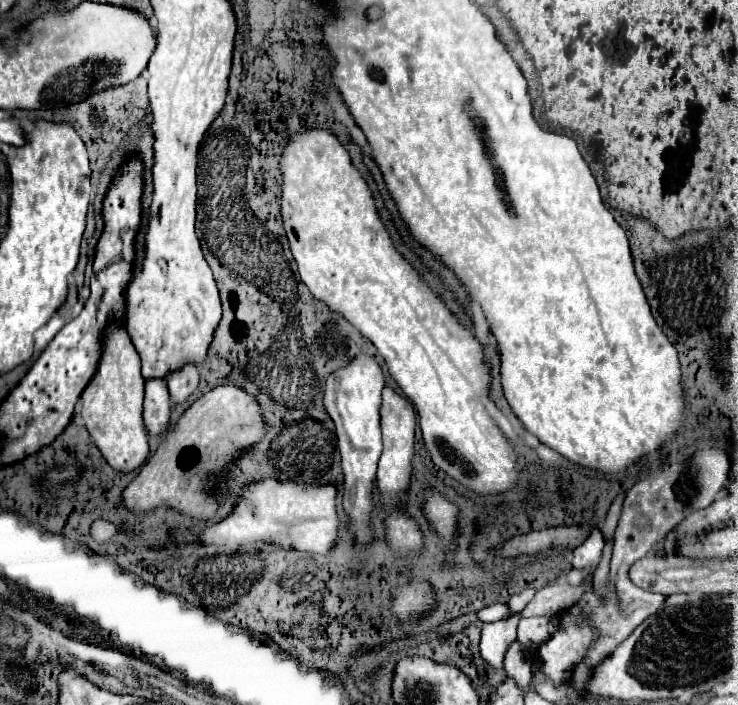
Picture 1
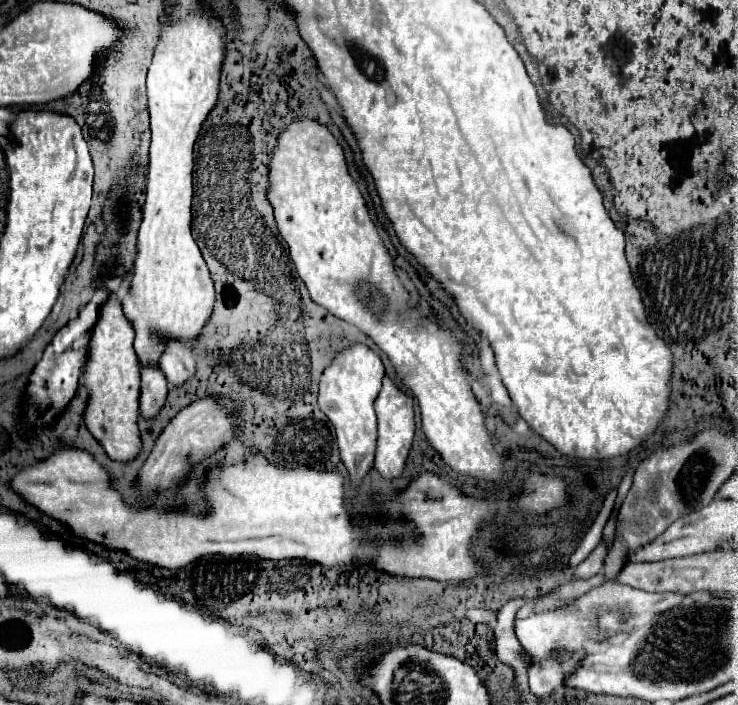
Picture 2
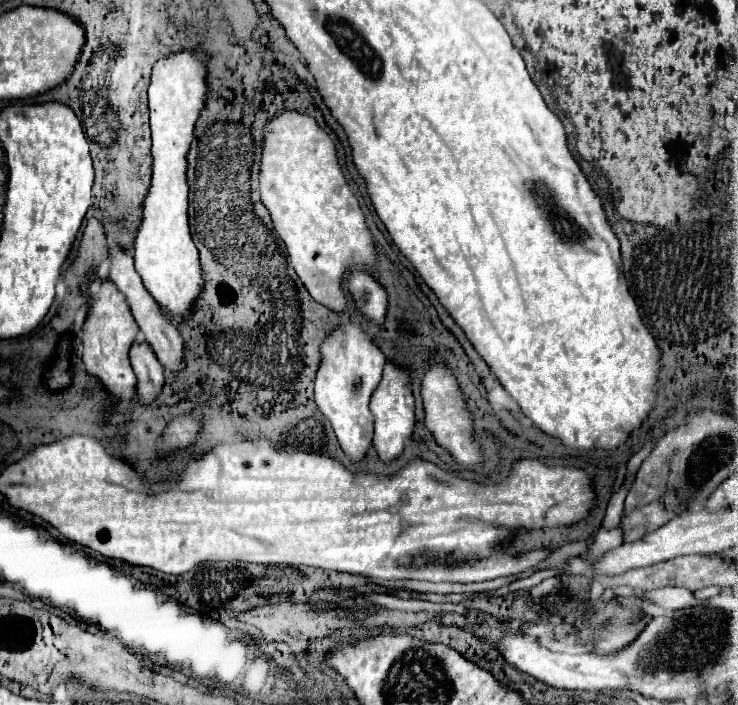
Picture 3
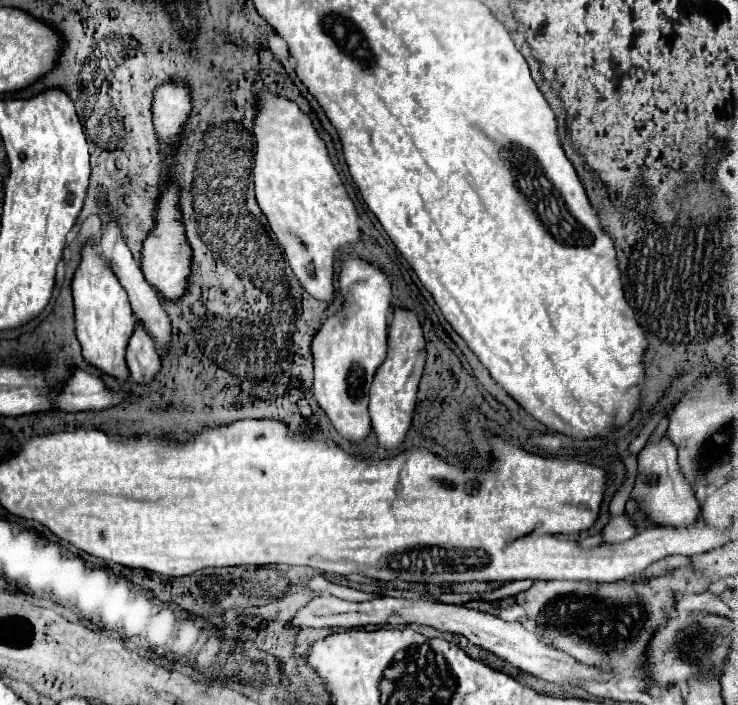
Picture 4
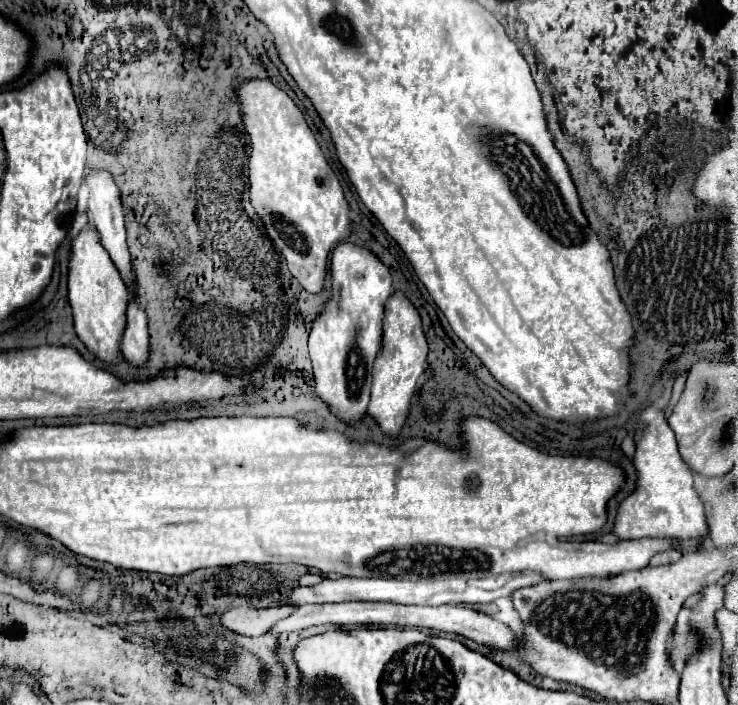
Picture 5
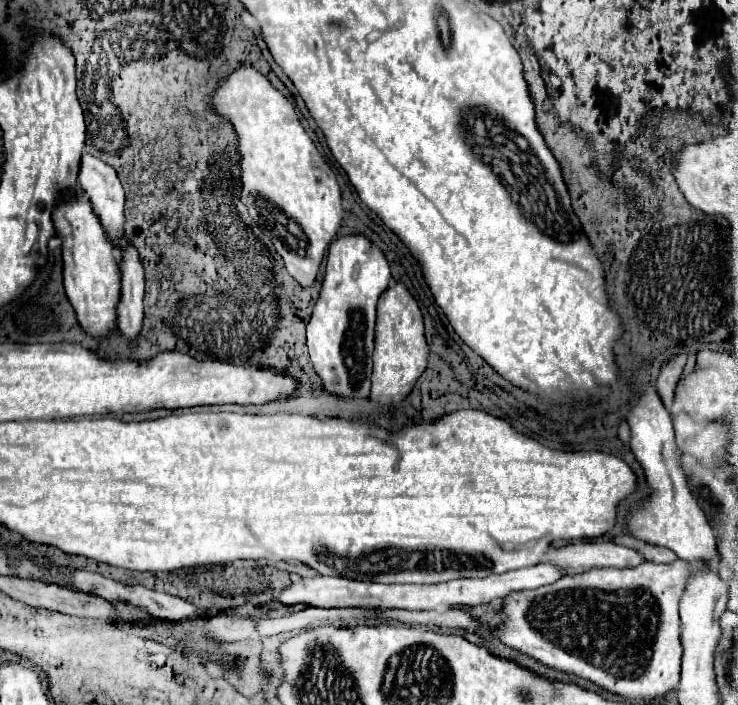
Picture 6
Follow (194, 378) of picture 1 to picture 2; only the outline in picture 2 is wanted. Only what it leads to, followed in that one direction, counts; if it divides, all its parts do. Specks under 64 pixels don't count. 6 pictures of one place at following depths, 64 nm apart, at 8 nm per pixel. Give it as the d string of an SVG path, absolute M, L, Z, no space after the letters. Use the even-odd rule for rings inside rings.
M170 344L160 368L166 374L170 386L178 388L192 380L196 372L196 360L192 350L186 344Z

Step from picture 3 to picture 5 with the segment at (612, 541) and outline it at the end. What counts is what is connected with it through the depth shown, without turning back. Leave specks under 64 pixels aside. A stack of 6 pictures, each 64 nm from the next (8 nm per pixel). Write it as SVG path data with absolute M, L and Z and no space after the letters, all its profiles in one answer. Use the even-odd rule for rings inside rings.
M650 406L640 418L644 432L636 446L634 466L636 466L636 490L620 504L612 534L620 540L644 538L644 536L666 536L678 540L686 552L692 552L708 536L704 506L694 490L692 472L680 460L674 432L668 428L668 422L660 408Z

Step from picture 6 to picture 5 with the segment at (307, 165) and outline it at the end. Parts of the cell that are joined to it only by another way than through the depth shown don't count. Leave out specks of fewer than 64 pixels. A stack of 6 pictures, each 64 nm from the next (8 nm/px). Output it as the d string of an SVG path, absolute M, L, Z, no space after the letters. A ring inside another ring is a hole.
M266 80L238 86L246 132L250 136L250 200L262 218L274 246L284 254L292 276L310 294L324 292L330 250L352 234L350 204L330 168L302 110L294 100Z

